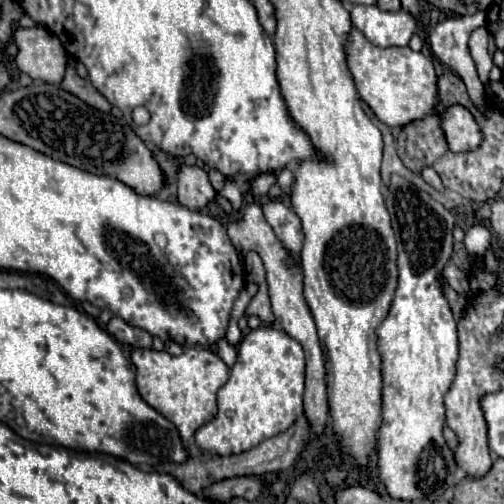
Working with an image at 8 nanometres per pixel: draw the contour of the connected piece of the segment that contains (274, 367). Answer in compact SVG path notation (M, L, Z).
M275 326L251 330L237 346L237 362L229 372L229 382L217 394L217 416L195 434L199 450L219 456L241 454L285 432L303 412L303 382L305 354L299 342Z

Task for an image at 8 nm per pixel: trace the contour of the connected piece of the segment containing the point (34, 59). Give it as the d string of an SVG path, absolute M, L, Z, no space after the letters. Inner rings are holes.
M21 28L15 32L15 44L19 48L15 62L21 72L49 84L63 80L67 52L57 36L45 28Z

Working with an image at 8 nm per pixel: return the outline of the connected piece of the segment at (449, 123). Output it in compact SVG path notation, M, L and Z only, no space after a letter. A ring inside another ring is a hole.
M451 106L445 112L445 120L443 120L443 130L449 142L449 148L453 152L467 152L473 150L481 144L483 134L475 122L475 118L471 116L471 112L463 106Z

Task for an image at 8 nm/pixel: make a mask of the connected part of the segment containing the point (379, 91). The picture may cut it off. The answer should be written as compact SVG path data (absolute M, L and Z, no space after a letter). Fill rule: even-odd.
M355 26L349 32L347 44L345 44L345 56L347 56L347 68L349 74L355 82L357 94L361 96L363 102L369 104L369 108L375 112L375 116L385 122L387 126L405 126L413 120L419 120L427 114L431 114L435 110L437 104L437 76L435 76L435 68L433 62L423 56L421 52L413 52L411 48L379 48L375 44L371 44Z

